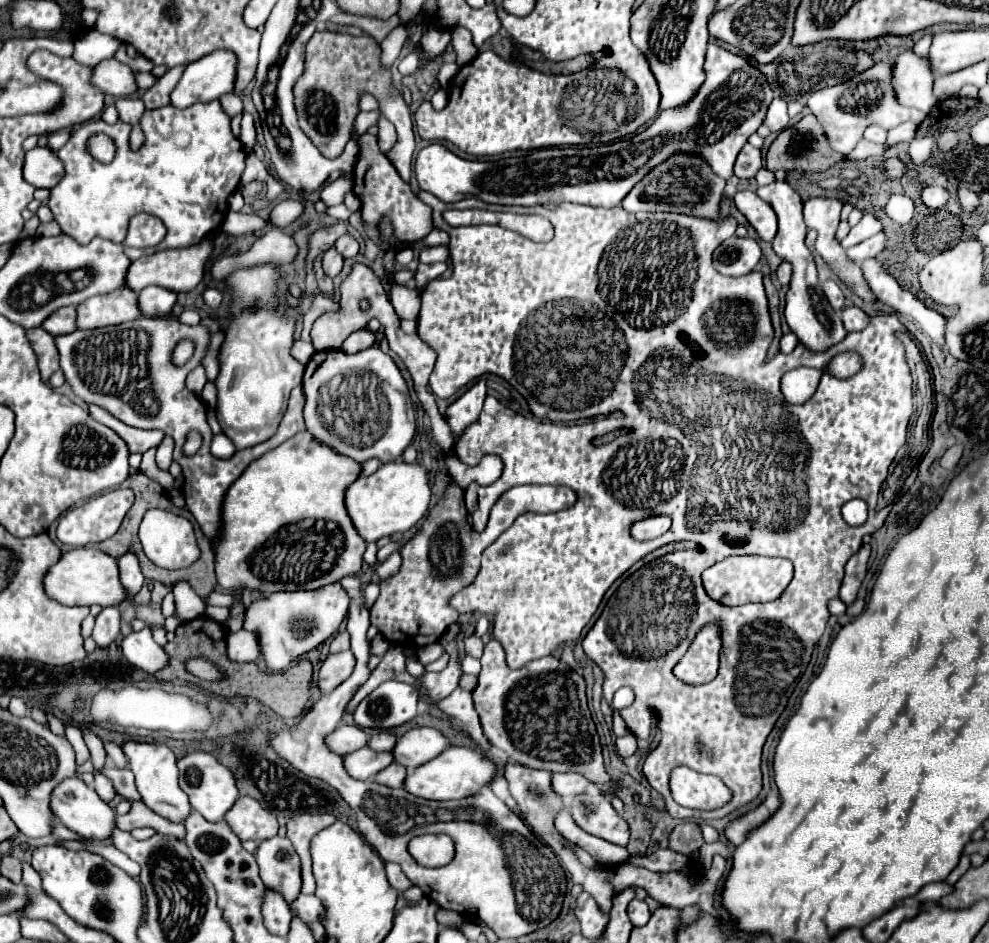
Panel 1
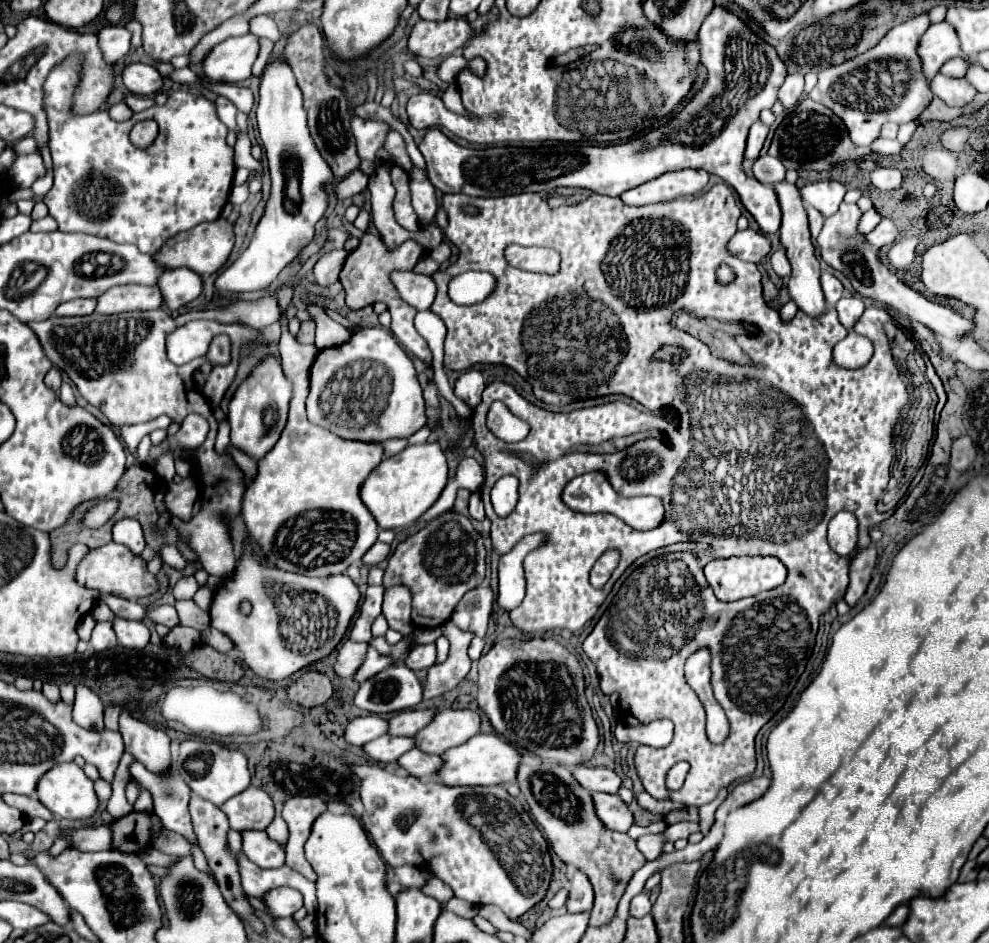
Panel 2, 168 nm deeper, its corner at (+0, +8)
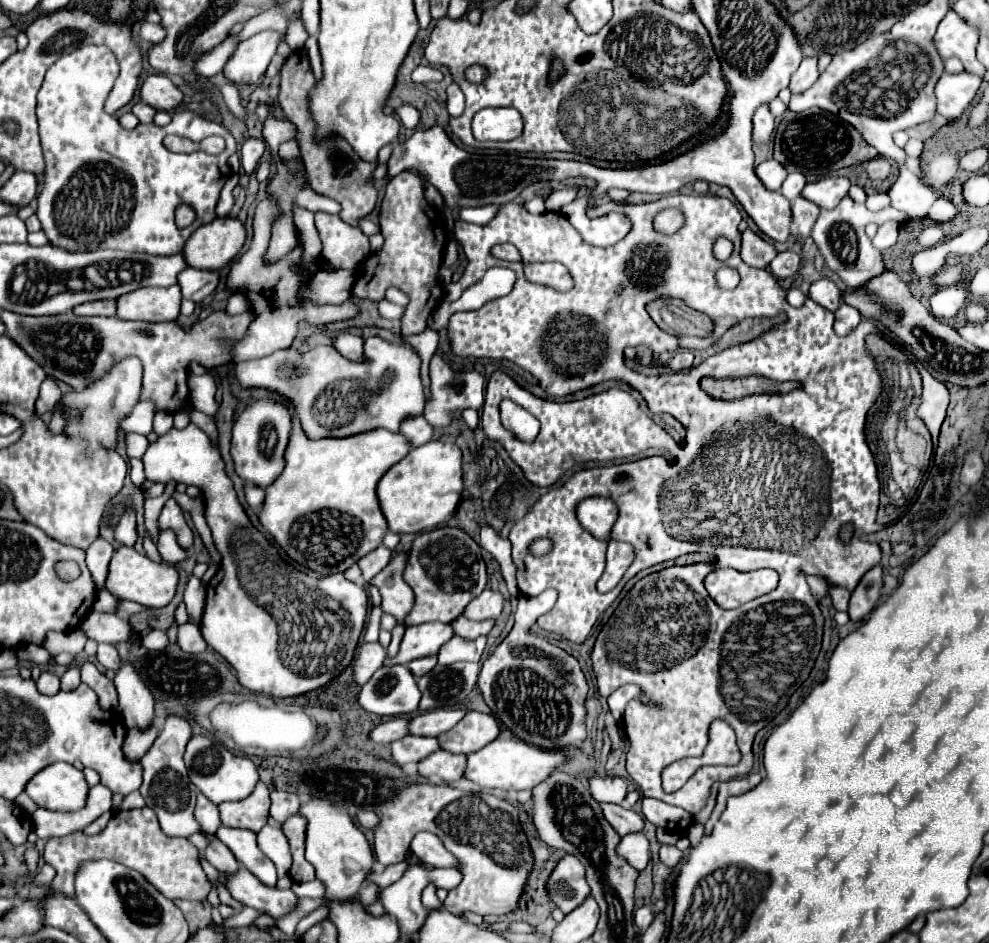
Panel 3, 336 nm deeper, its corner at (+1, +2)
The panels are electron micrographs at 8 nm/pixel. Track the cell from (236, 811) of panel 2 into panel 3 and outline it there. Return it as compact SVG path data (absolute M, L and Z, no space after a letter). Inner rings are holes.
M258 782L254 792L248 798L238 800L238 802L222 802L218 806L222 824L258 832L268 820L268 808L270 808L268 794L270 794L268 788L262 782Z

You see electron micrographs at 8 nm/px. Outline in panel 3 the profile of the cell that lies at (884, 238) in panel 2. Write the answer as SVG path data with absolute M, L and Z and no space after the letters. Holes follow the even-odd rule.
M886 222L886 224L882 224L882 226L878 228L878 234L876 234L876 238L872 240L872 244L874 244L878 250L886 250L886 248L890 248L890 246L896 242L896 238L898 238L898 224Z

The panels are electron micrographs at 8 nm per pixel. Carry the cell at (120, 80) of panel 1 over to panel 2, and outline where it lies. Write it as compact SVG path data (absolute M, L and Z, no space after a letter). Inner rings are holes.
M141 62L125 64L121 70L121 80L129 92L143 96L153 96L163 88L163 76L153 66Z

